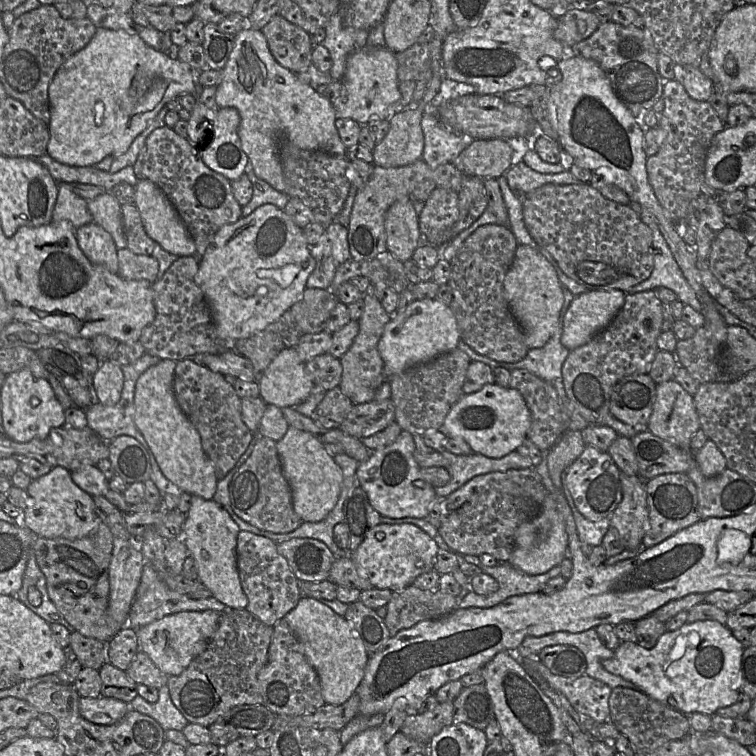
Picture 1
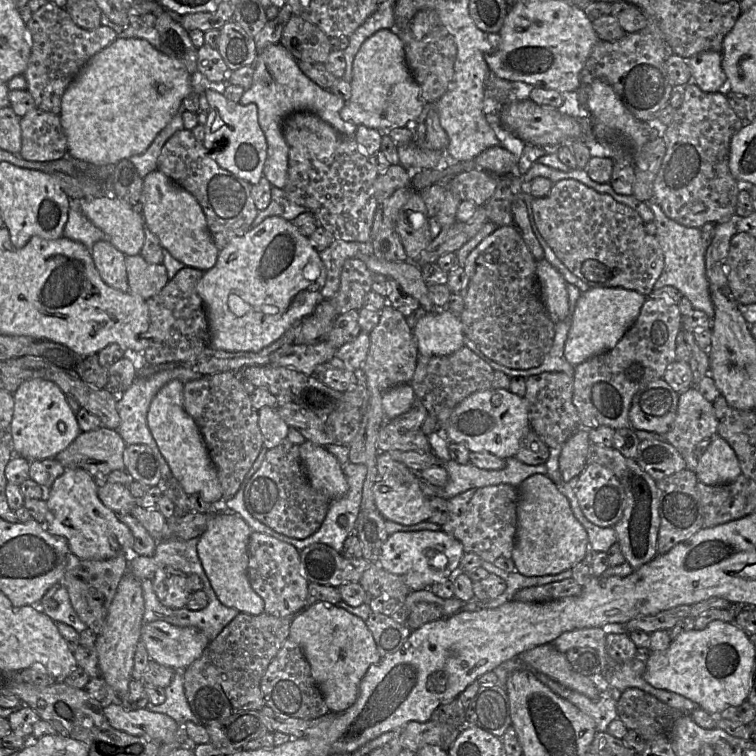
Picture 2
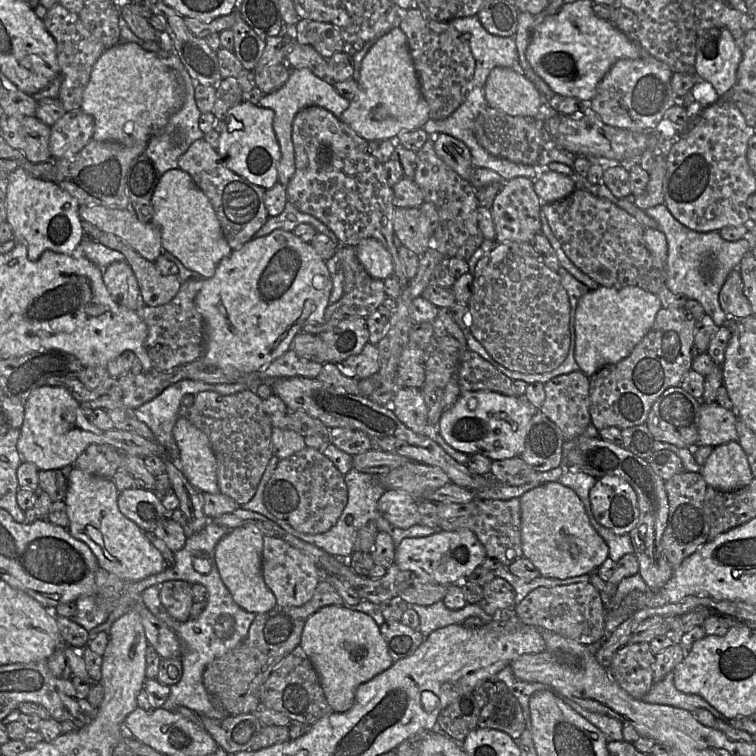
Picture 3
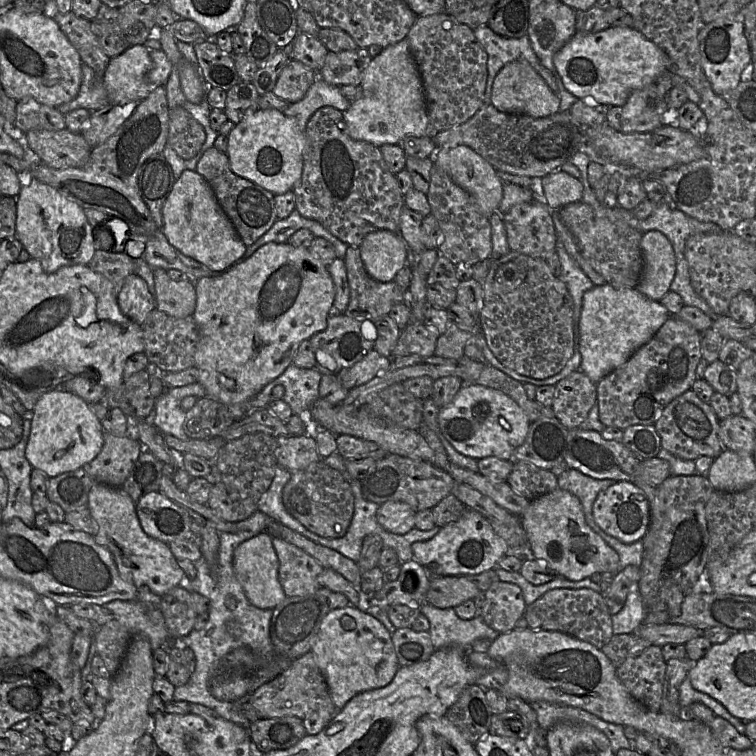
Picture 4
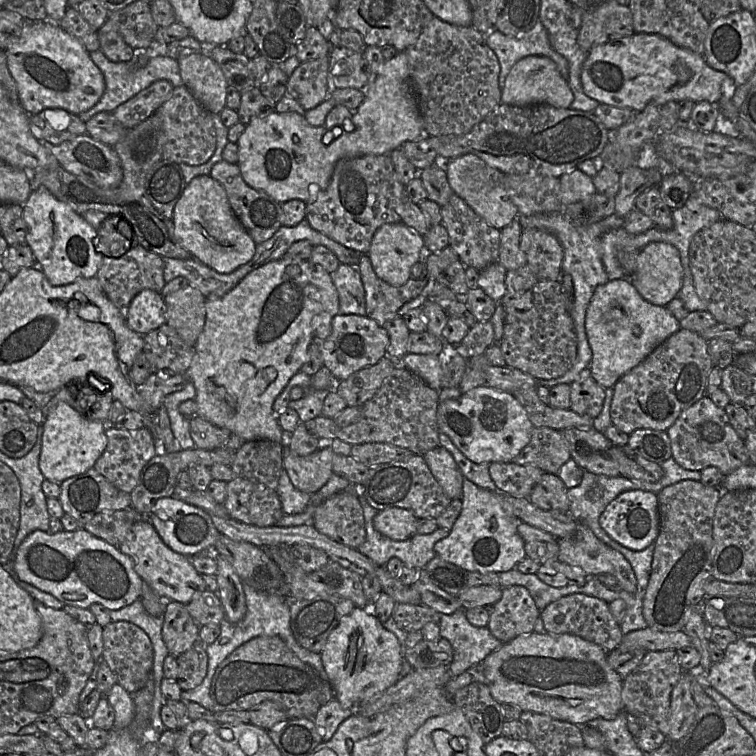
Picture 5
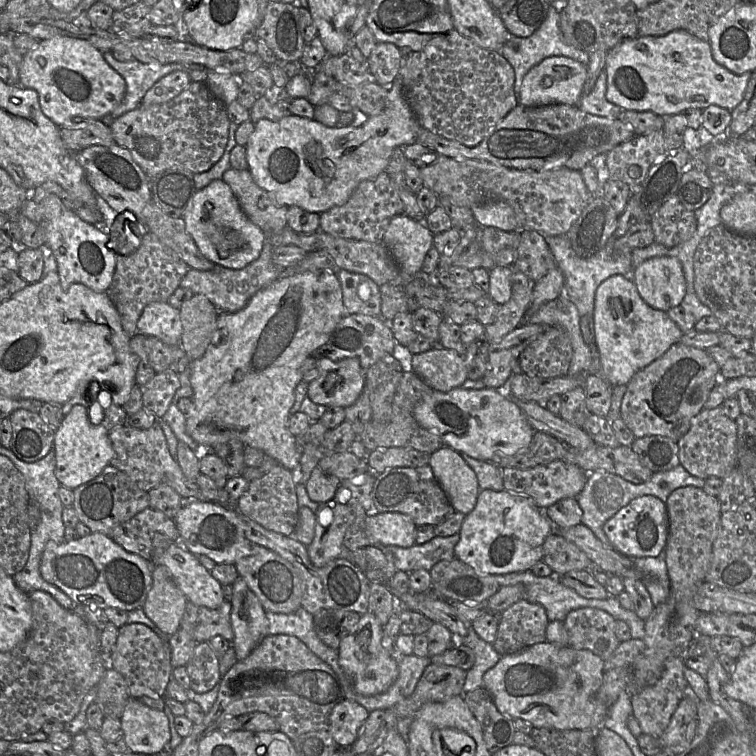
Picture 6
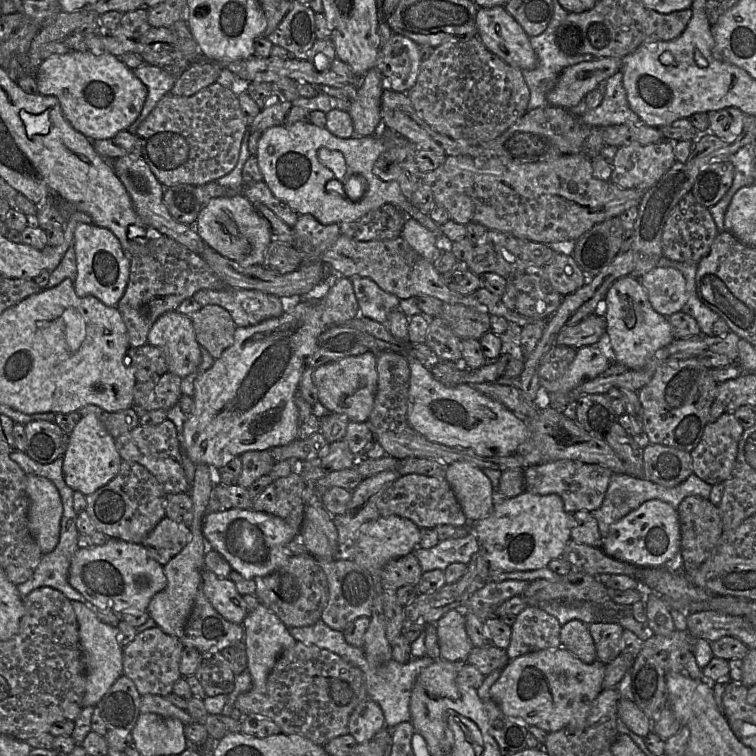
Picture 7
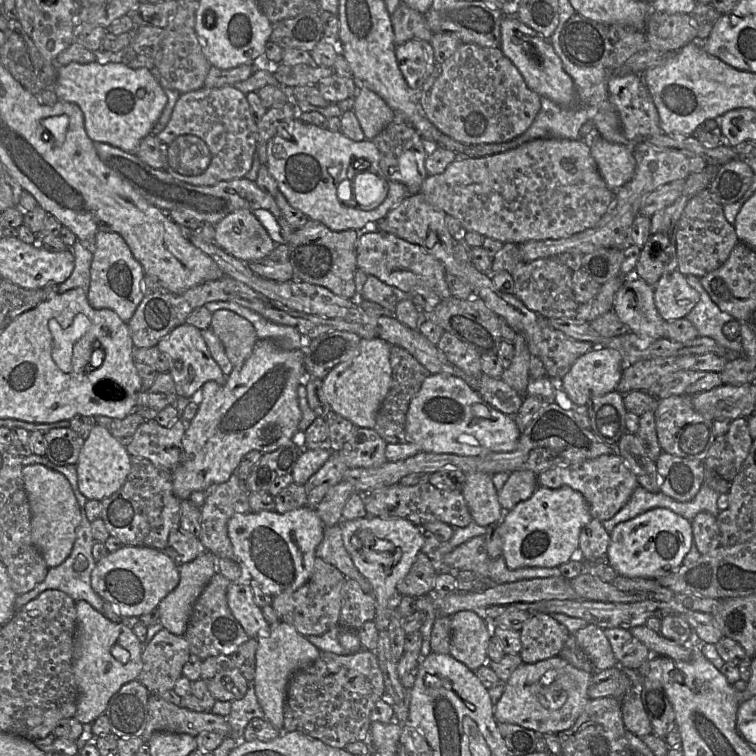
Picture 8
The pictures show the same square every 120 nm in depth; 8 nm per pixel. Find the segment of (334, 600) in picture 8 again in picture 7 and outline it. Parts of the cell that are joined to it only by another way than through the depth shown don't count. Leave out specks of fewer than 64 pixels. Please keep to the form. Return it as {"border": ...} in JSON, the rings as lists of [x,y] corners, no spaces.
{"border":[[[310,553],[293,554],[273,573],[253,580],[255,596],[288,628],[311,626],[321,620],[328,603],[328,582],[318,560]]]}

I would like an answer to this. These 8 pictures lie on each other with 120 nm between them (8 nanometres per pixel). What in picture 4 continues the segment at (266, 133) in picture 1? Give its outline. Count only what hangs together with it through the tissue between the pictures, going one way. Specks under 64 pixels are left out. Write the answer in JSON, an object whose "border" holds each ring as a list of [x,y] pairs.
{"border":[[[318,77],[300,101],[289,103],[281,111],[290,117],[296,118],[299,127],[305,129],[307,121],[319,108],[332,106],[340,111],[347,111],[351,103],[341,93],[340,87],[330,85],[321,77]]]}

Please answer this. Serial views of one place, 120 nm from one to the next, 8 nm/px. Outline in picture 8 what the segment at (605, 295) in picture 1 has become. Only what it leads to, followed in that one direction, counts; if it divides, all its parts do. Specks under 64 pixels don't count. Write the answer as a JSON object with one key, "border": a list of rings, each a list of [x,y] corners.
{"border":[[[627,276],[615,293],[612,310],[639,338],[664,337],[664,320],[656,308],[653,287],[644,280]]]}

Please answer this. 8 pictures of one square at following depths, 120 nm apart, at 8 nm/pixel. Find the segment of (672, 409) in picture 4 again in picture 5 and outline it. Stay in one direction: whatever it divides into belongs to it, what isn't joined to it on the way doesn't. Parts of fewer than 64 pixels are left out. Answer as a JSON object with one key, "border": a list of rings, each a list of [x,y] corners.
{"border":[[[707,394],[683,410],[666,432],[671,442],[672,458],[684,469],[701,471],[714,466],[727,475],[751,463],[745,443],[730,424],[724,409],[716,406]]]}

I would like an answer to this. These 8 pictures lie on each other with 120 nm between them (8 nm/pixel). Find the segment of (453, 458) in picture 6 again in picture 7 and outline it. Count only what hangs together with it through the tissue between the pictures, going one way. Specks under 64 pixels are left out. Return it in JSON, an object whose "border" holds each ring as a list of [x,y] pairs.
{"border":[[[453,462],[448,464],[445,480],[469,522],[490,514],[495,504],[495,492],[482,469],[467,462]]]}

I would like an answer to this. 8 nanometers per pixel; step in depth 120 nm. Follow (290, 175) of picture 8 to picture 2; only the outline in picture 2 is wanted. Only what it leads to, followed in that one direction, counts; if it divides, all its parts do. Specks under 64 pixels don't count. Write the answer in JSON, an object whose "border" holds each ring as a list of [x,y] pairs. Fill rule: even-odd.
{"border":[[[382,29],[364,41],[353,61],[350,84],[351,97],[341,109],[340,116],[356,126],[363,125],[385,133],[392,128],[411,127],[423,112],[425,102],[407,67],[403,41],[395,29]],[[211,89],[205,90],[205,97],[209,106],[222,120],[222,126],[216,129],[219,130],[222,128],[222,138],[215,141],[215,146],[221,144],[221,147],[219,152],[215,154],[211,153],[211,157],[219,164],[220,167],[228,170],[235,176],[248,181],[252,185],[259,183],[263,177],[263,169],[267,158],[267,141],[258,122],[258,108],[256,104],[251,103],[242,105],[239,102],[229,100],[221,93]]]}

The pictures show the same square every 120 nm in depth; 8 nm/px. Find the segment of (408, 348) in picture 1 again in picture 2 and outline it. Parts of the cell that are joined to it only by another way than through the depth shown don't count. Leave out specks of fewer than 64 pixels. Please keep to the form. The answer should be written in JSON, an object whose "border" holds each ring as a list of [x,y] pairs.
{"border":[[[445,308],[427,312],[412,330],[420,356],[449,355],[464,346],[462,323]]]}

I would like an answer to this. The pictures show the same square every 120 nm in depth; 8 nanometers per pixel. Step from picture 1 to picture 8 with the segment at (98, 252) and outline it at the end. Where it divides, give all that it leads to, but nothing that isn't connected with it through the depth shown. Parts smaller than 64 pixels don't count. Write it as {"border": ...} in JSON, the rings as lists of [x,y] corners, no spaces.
{"border":[[[187,323],[180,325],[163,337],[156,347],[169,359],[169,373],[177,387],[177,397],[182,396],[190,400],[208,381],[220,385],[225,383],[226,376],[213,359],[198,328]]]}

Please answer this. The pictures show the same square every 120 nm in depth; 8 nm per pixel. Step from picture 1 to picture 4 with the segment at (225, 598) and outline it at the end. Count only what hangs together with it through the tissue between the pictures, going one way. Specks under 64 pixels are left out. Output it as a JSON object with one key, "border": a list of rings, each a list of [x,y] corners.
{"border":[[[267,531],[259,532],[237,546],[233,553],[234,574],[249,602],[260,609],[274,609],[286,598],[279,581],[279,560],[272,539]]]}

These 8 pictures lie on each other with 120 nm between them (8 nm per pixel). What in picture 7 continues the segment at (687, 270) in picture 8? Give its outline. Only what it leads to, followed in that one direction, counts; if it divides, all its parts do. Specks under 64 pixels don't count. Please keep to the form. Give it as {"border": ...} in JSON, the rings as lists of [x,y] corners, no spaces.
{"border":[[[686,194],[672,211],[663,234],[663,256],[669,260],[697,265],[710,252],[719,230],[708,208],[702,206],[694,195]]]}

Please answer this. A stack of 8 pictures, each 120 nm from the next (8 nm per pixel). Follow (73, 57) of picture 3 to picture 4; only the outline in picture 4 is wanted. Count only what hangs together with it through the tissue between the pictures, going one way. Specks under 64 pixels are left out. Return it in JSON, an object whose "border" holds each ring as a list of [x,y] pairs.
{"border":[[[72,11],[58,12],[54,20],[78,51],[82,62],[101,79],[110,58],[105,54],[96,35],[91,30],[91,21],[77,17]]]}

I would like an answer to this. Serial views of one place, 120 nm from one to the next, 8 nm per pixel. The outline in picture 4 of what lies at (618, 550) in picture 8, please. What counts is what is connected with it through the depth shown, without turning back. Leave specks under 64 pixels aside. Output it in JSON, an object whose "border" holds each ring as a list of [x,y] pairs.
{"border":[[[617,481],[602,490],[593,505],[597,525],[608,535],[625,544],[642,541],[650,526],[650,504],[644,491],[629,481]]]}

